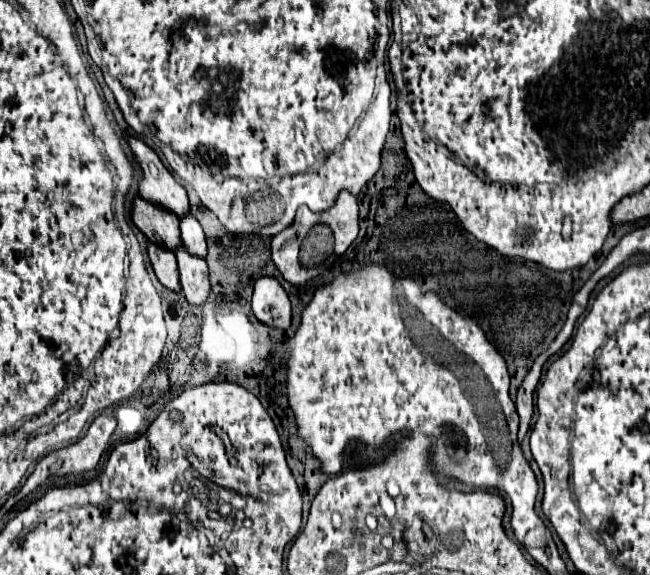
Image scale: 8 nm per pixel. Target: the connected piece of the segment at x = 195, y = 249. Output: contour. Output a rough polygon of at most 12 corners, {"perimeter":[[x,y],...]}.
{"perimeter":[[192,213],[180,217],[182,243],[206,257],[206,237]]}

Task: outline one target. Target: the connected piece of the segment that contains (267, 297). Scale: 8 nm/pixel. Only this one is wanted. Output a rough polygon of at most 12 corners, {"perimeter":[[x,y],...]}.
{"perimeter":[[276,277],[256,281],[252,311],[262,323],[290,327],[290,299]]}

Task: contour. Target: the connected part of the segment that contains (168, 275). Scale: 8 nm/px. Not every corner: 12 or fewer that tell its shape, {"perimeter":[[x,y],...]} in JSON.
{"perimeter":[[148,241],[148,257],[160,283],[180,291],[176,257]]}

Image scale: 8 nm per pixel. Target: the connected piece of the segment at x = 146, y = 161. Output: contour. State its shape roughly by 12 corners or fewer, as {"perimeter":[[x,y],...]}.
{"perimeter":[[138,137],[128,145],[142,169],[142,199],[182,215],[186,189]]}

